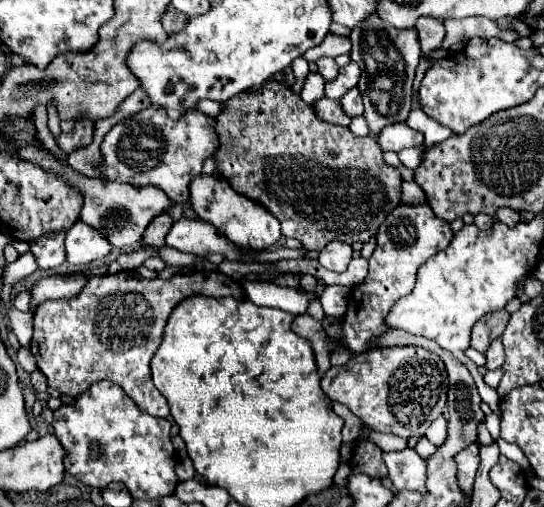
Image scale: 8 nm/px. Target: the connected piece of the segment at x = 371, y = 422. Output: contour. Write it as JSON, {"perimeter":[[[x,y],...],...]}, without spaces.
{"perimeter":[[[380,347],[352,357],[344,367],[330,367],[322,377],[322,391],[346,405],[366,427],[398,437],[422,437],[428,425],[446,409],[448,379],[438,355],[422,347]]]}

